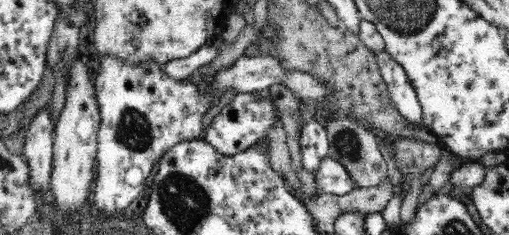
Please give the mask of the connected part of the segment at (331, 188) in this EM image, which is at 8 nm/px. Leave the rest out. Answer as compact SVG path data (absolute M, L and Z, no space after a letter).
M324 159L314 174L320 193L346 194L357 186L350 171L338 161Z

